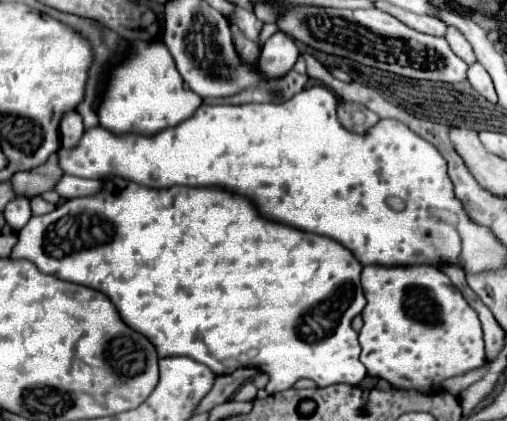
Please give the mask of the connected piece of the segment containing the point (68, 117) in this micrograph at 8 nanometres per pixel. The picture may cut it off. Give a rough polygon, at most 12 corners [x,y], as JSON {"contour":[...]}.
{"contour":[[75,110],[63,116],[61,146],[77,146],[85,128]]}

